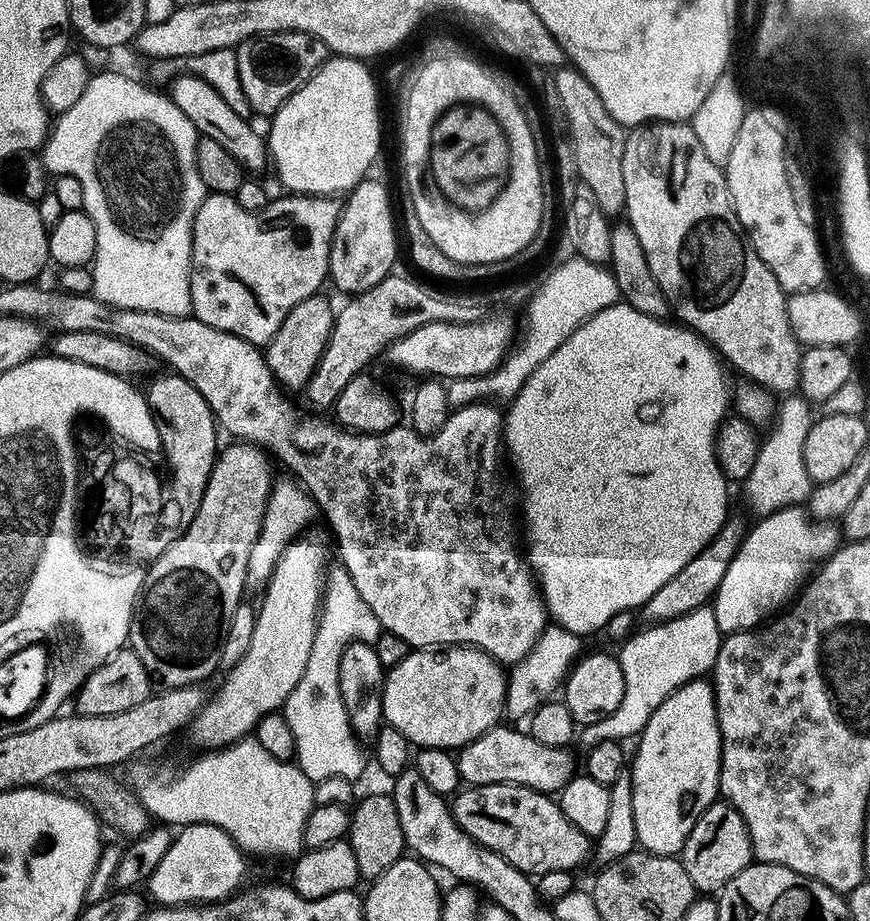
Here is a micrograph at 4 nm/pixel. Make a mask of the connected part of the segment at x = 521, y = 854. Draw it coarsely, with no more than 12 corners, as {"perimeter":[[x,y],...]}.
{"perimeter":[[480,786],[469,836],[528,877],[568,870],[578,841],[553,801]]}

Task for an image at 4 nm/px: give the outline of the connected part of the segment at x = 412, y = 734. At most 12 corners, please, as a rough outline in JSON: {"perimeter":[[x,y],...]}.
{"perimeter":[[420,646],[387,681],[405,741],[472,748],[506,723],[512,666]]}

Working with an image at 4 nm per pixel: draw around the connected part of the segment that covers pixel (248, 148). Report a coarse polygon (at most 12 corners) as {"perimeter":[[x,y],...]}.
{"perimeter":[[204,79],[171,81],[170,99],[245,173],[269,167],[265,137]]}

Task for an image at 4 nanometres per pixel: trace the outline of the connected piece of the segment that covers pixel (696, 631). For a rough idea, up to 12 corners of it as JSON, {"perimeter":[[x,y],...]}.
{"perimeter":[[713,609],[645,631],[616,658],[622,702],[579,729],[594,748],[637,737],[707,675]]}

